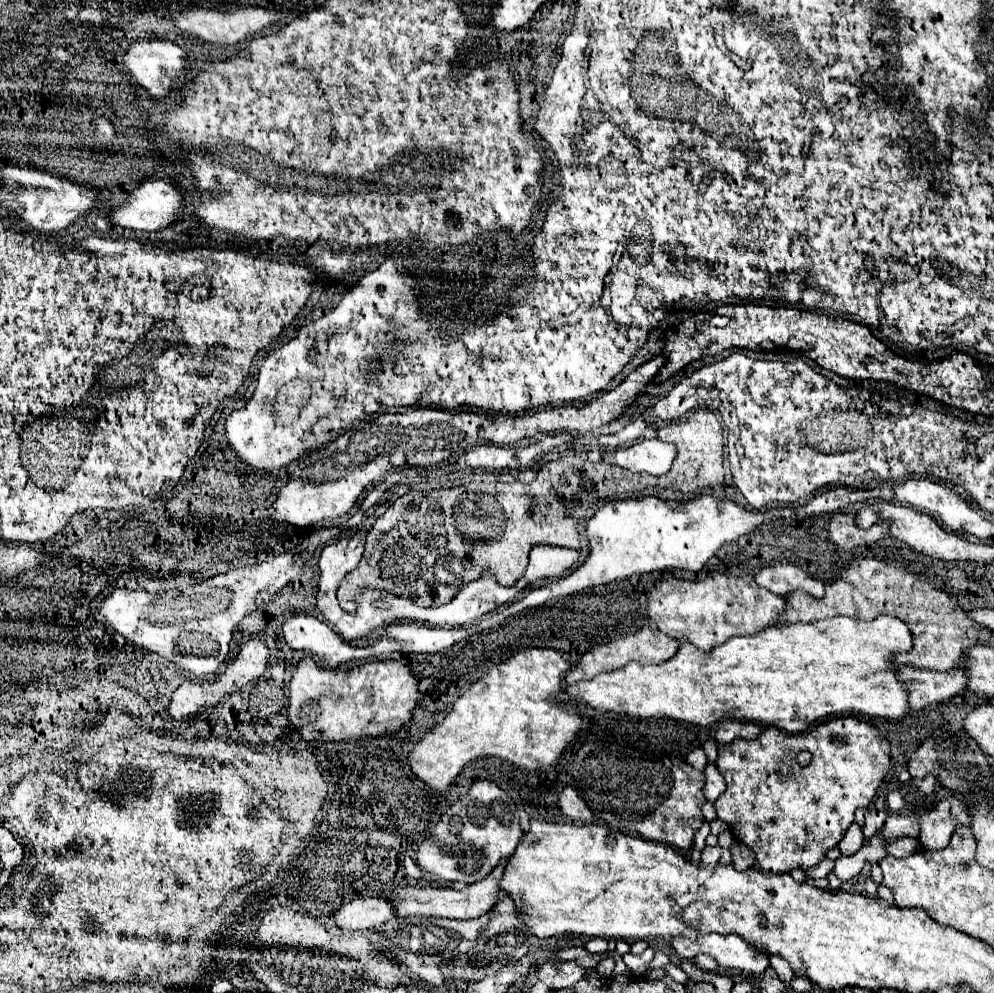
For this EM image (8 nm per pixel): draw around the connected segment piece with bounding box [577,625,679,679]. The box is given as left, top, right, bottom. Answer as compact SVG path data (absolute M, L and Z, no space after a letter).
M641 627L637 633L633 635L627 635L623 639L617 639L617 641L611 641L607 645L599 645L595 649L591 649L589 653L581 655L577 667L583 669L585 673L585 679L591 679L593 675L597 673L603 673L603 671L613 671L613 669L619 669L619 667L625 667L629 661L637 661L641 665L651 665L651 663L663 663L663 661L669 661L679 649L679 641L653 629L653 627Z

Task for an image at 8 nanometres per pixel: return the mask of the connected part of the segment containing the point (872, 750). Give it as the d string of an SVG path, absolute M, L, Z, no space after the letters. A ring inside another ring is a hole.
M857 717L829 719L797 735L779 731L777 727L765 727L753 741L739 737L731 745L719 745L717 769L725 777L727 789L713 805L717 817L727 823L733 837L751 847L755 853L755 867L761 873L789 873L797 867L815 867L821 859L825 859L825 853L841 841L847 827L853 823L855 809L867 809L877 787L889 773L889 767L889 743L873 725ZM799 751L809 751L813 755L809 765L801 767L797 763Z

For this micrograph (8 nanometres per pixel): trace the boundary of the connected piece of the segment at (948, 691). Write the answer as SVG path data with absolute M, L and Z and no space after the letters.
M899 667L897 677L909 691L909 707L919 711L931 703L943 703L967 687L967 677L961 669L927 671L915 667Z

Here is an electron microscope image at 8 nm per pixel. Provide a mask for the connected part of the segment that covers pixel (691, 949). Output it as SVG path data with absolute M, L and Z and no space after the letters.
M699 935L697 939L675 937L671 947L683 959L693 959L699 953L711 955L721 969L737 969L745 977L759 977L767 967L769 959L745 943L739 935Z

